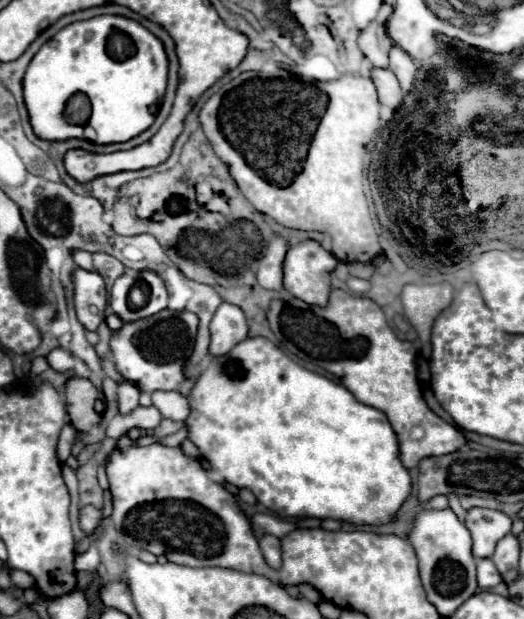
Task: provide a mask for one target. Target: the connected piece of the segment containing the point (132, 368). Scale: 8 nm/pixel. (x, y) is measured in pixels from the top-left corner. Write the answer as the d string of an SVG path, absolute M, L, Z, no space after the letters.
M163 310L155 316L123 324L121 330L113 332L111 336L111 352L117 370L137 382L143 392L155 392L155 390L175 390L179 382L183 382L185 376L185 362L193 354L195 346L195 334L197 334L199 318L193 312L173 312Z

